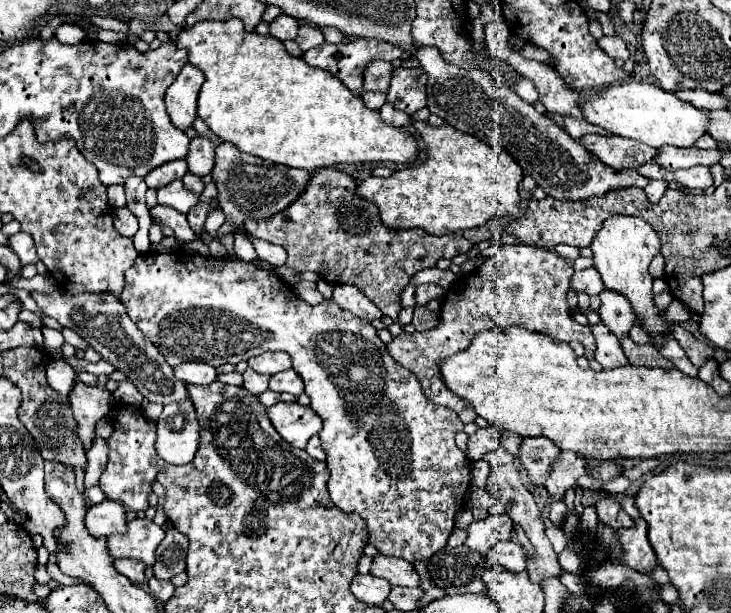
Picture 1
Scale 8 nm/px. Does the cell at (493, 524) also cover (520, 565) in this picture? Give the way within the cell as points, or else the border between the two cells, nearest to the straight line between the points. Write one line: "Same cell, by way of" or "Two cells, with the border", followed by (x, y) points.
Two cells, with the border (486, 559), (488, 558), (489, 552), (492, 550), (492, 547), (495, 547), (499, 542), (514, 539)

